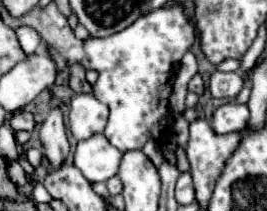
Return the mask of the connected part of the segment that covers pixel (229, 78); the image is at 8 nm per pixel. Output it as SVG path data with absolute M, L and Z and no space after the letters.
M215 71L209 79L209 91L213 97L235 97L243 87L243 77L239 73Z

